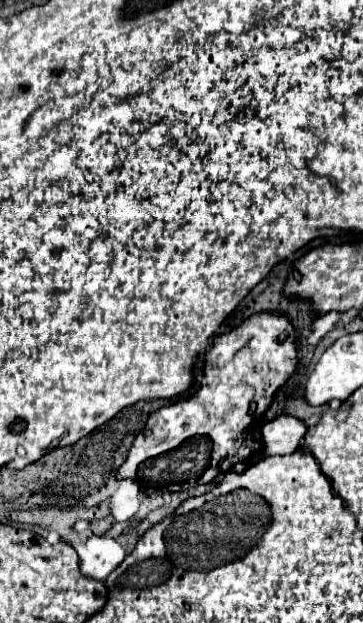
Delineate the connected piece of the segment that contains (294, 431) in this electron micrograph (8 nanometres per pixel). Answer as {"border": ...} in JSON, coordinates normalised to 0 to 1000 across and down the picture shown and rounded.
{"border":[[[763,668],[719,687],[730,729],[807,729],[829,719],[829,709],[851,684],[813,668]]]}

